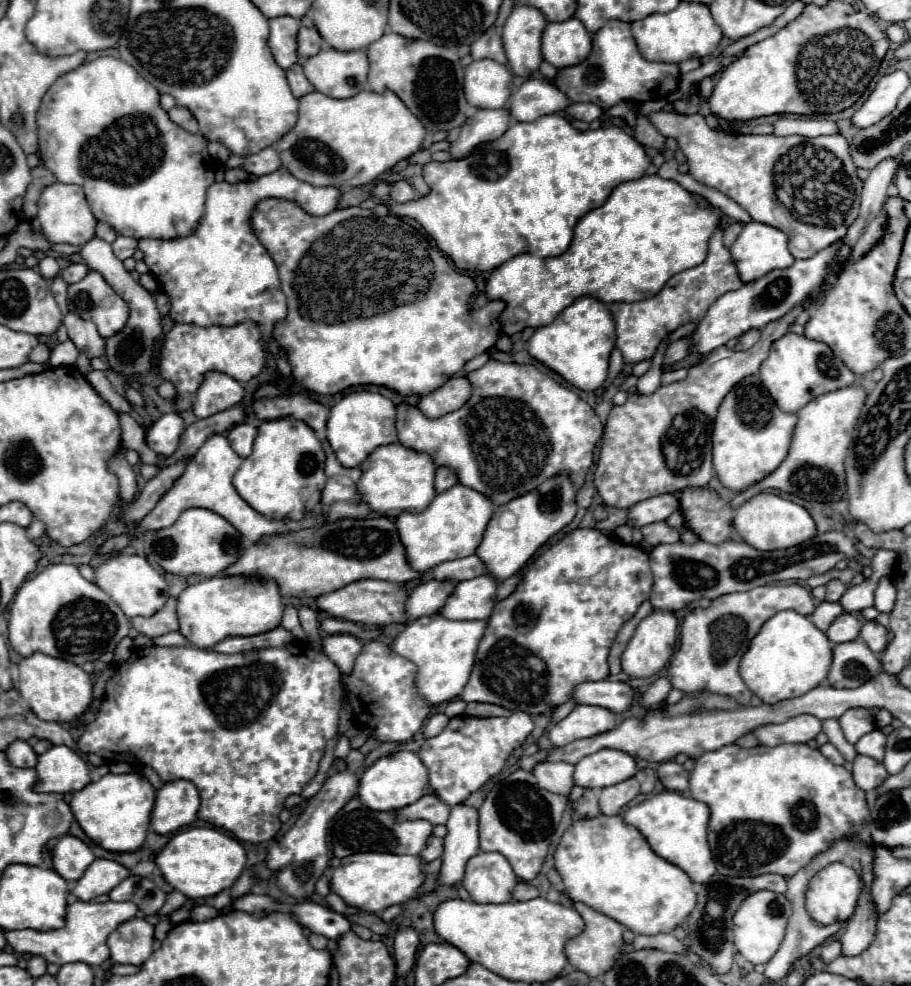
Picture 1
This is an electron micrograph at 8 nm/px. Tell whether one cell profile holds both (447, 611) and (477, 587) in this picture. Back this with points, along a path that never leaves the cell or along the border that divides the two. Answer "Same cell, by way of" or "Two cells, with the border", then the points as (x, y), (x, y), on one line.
Same cell, by way of (464, 599)

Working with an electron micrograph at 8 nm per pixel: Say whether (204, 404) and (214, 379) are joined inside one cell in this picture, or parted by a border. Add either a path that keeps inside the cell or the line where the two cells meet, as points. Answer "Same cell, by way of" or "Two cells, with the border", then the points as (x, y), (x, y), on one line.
Same cell, by way of (206, 391)

